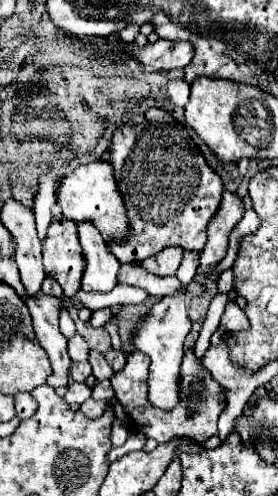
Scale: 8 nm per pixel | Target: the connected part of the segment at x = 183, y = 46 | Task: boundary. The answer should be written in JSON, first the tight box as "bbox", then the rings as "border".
{"bbox":[124,39,194,71],"border":[[[160,39],[142,49],[136,45],[124,45],[124,49],[132,53],[132,57],[136,57],[142,65],[152,67],[154,71],[170,71],[176,67],[186,67],[194,57],[194,45],[190,41],[172,43]]]}

